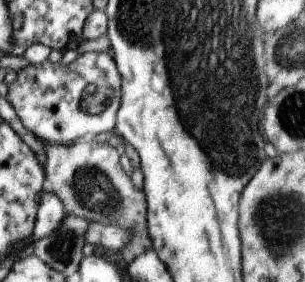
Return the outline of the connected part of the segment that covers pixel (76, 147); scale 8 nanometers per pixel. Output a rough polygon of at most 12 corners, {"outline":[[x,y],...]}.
{"outline":[[108,142],[43,147],[44,192],[65,212],[151,249],[143,191]]}

